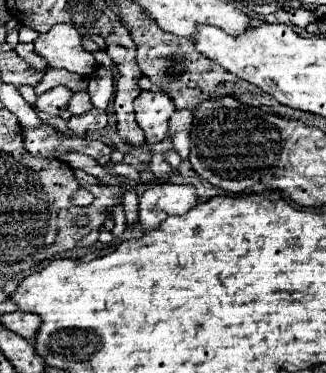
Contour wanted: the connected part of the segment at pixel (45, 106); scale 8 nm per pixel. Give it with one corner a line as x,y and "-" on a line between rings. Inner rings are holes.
53,87
43,95
39,95
37,111
43,115
61,115
69,105
71,95
73,93
67,87

